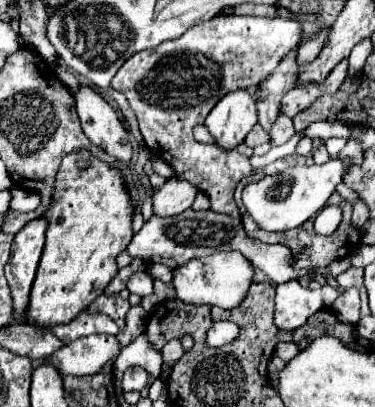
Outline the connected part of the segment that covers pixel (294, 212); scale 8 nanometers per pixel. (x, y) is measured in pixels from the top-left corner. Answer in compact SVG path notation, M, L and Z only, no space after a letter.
M331 158L323 166L293 166L273 176L261 176L257 182L249 182L243 188L243 206L259 228L267 232L285 232L297 228L325 206L335 186L343 182L343 174L347 170L349 166L345 160Z

